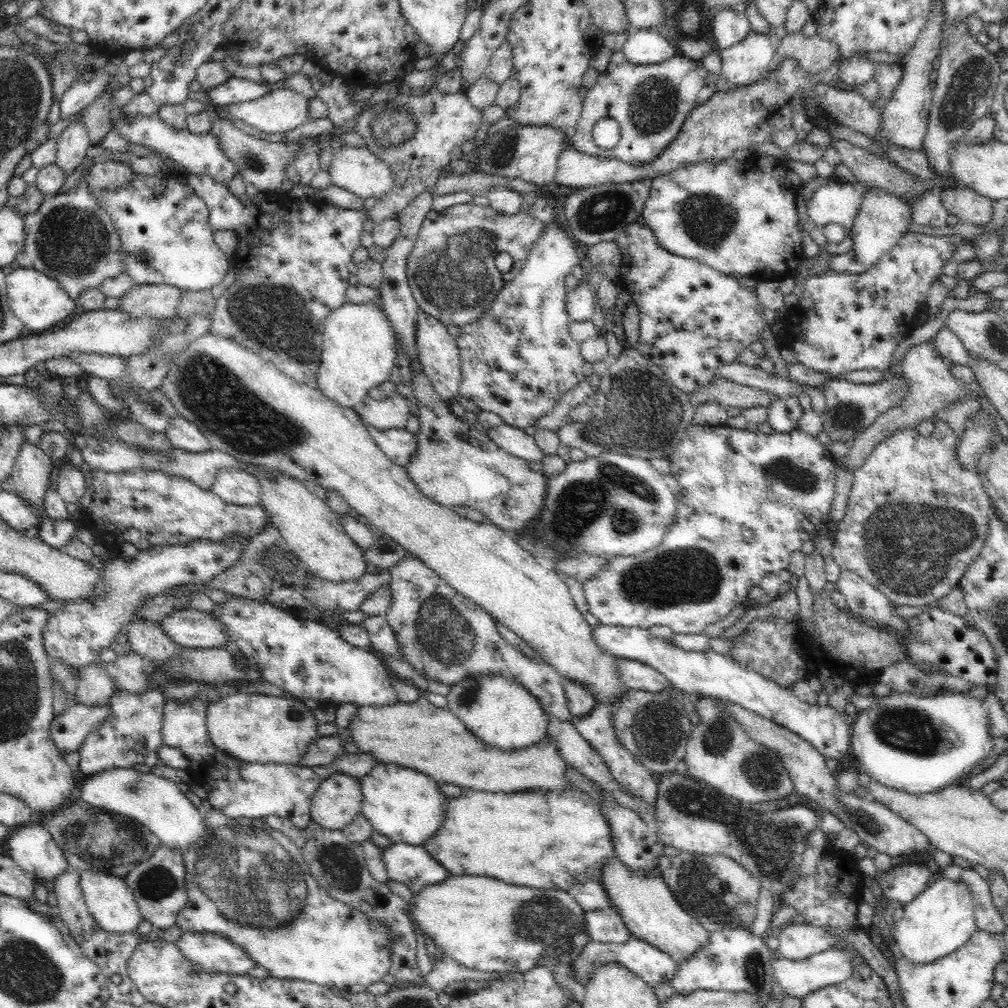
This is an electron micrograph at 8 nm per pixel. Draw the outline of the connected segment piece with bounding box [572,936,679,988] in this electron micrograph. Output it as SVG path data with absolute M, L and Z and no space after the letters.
M632 936L624 944L590 941L586 945L586 948L584 948L584 951L581 952L579 958L573 962L572 966L577 980L583 986L586 986L588 980L590 980L590 974L596 970L594 966L602 966L602 963L608 962L620 963L621 966L628 968L639 978L642 978L651 988L661 983L670 983L675 973L679 970L679 964L672 959L672 956L669 956L666 952L662 952L660 948L655 948L654 945Z

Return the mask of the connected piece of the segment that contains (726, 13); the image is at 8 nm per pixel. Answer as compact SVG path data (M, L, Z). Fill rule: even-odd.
M723 9L720 12L714 12L710 28L718 50L730 48L746 39L752 32L743 9Z

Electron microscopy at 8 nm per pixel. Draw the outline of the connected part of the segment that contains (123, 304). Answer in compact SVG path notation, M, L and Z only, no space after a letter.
M164 283L134 285L121 296L117 309L131 318L174 318L179 307L180 293L180 288Z

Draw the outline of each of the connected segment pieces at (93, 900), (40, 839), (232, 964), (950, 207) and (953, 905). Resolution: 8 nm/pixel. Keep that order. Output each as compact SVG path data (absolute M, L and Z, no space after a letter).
M87 868L79 871L80 886L88 910L96 924L109 934L126 934L137 932L140 922L143 921L140 907L135 901L133 892L125 883L125 876L114 876L108 873L94 872Z
M29 823L13 828L3 849L28 874L54 880L70 869L63 850L42 824Z
M183 932L176 948L206 973L247 974L256 967L240 946L215 932Z
M950 186L942 190L941 201L950 214L955 214L961 222L979 226L990 222L992 199L978 194L966 186Z
M940 878L926 886L912 902L908 902L903 907L904 914L899 921L894 922L892 929L892 942L895 951L899 951L910 963L929 964L953 954L969 942L972 933L978 929L974 916L974 896L970 894L969 888L963 882Z

